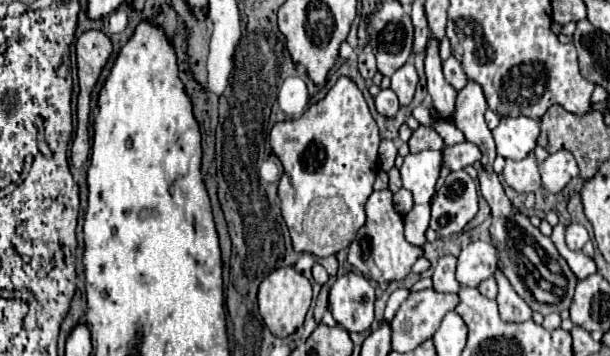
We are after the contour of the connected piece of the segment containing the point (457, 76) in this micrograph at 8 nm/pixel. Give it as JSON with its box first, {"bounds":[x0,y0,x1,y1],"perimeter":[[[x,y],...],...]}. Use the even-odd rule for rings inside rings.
{"bounds":[444,55,468,91],"perimeter":[[[452,55],[444,61],[444,77],[446,77],[446,81],[448,81],[456,91],[460,91],[460,89],[466,85],[466,81],[468,81],[468,77],[466,77],[460,61],[458,61],[456,57],[452,57]]]}

